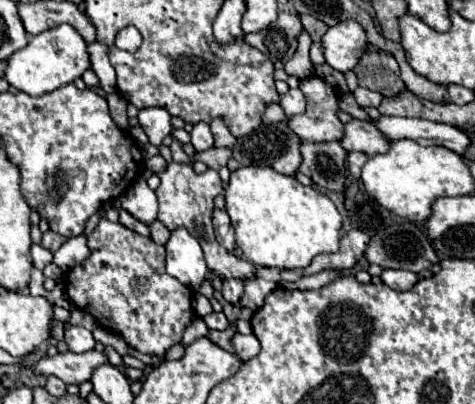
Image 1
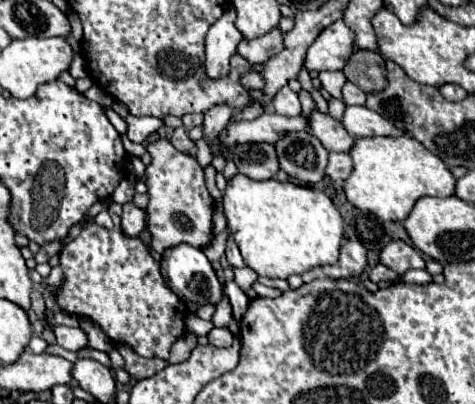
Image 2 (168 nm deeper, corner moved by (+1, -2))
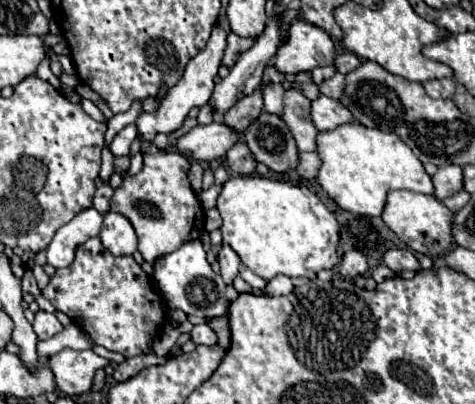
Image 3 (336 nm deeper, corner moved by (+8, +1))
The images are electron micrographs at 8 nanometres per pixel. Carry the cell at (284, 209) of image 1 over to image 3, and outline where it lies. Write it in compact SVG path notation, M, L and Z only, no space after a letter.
M234 175L222 185L218 211L224 219L220 227L224 243L236 251L248 269L266 281L280 273L310 279L322 269L338 265L338 221L304 185Z

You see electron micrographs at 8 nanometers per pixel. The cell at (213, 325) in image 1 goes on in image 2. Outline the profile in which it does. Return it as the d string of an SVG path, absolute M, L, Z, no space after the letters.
M189 314L187 320L185 320L185 328L187 328L187 332L191 332L191 334L207 336L215 326L213 326L211 320L203 320L203 318L195 316L195 314Z

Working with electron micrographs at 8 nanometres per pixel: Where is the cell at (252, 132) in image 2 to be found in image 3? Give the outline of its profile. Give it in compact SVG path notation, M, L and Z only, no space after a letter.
M224 123L196 125L176 141L176 151L194 161L212 161L224 157L236 141L240 135Z

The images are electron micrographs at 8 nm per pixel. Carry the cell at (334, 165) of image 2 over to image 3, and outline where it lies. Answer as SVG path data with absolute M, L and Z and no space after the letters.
M300 153L300 161L296 165L296 173L302 179L314 179L320 167L320 159L318 153Z

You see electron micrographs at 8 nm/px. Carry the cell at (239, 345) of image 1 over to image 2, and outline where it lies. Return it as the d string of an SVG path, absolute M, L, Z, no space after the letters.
M213 328L209 332L209 342L217 348L229 348L233 344L233 334L227 328Z

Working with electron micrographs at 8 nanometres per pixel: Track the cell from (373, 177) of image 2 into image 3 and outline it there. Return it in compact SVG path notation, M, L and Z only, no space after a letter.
M344 123L316 135L316 153L320 157L316 175L320 187L340 209L356 215L378 217L384 209L388 191L394 189L408 189L424 195L432 195L434 191L430 175L396 133L384 133L360 123Z

